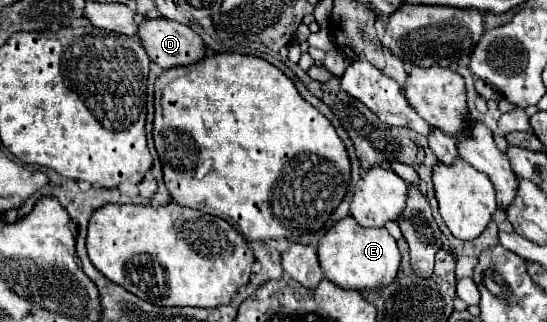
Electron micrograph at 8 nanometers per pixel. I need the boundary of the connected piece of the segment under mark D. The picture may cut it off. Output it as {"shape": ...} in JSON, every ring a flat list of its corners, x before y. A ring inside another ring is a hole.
{"shape":[[144,18,136,36,148,58,164,70,204,58,206,46,202,38,190,26,168,18]]}

